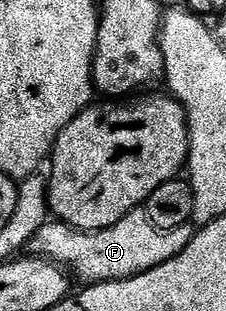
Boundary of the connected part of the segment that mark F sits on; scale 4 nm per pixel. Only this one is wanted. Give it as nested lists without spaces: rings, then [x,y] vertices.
[[[137,210],[114,222],[114,226],[97,232],[83,232],[81,228],[72,228],[69,224],[59,222],[46,223],[42,230],[38,230],[38,234],[34,234],[30,252],[33,257],[51,260],[60,265],[75,279],[77,276],[84,280],[80,282],[85,285],[105,284],[115,280],[129,280],[154,266],[162,266],[162,262],[182,254],[193,235],[191,223],[178,226],[174,230],[158,230],[158,226],[150,222],[143,210]]]

